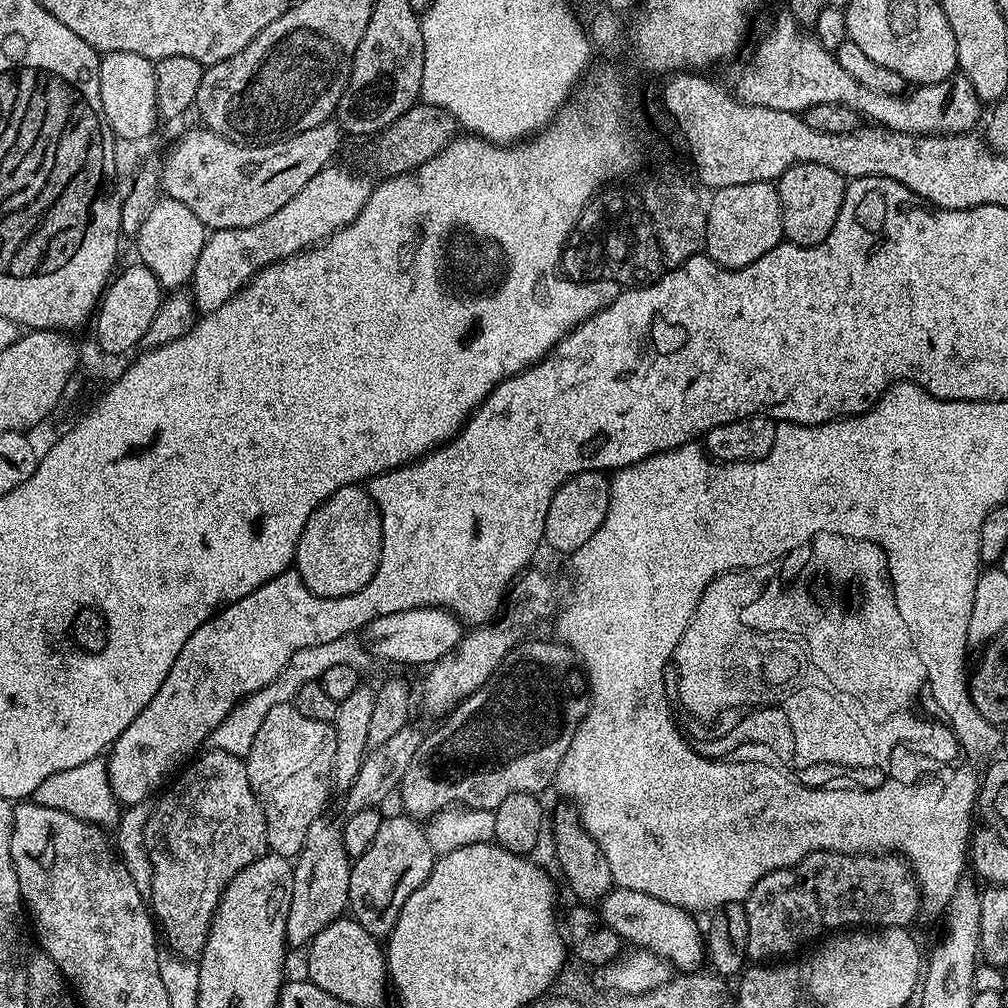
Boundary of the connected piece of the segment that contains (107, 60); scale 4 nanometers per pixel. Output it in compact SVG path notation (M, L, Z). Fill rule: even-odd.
M110 52L100 56L100 93L113 137L146 141L156 128L156 65L142 54Z

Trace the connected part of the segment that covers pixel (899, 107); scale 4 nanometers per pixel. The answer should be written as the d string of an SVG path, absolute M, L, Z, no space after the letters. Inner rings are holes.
M785 14L780 16L768 28L768 33L756 44L752 57L740 68L736 76L734 95L741 104L766 106L770 110L786 110L802 114L810 106L826 106L837 104L846 110L854 110L857 117L866 119L873 125L887 128L889 132L914 134L915 136L959 136L973 131L976 119L980 116L982 101L976 96L974 86L967 77L957 74L946 78L942 82L921 84L913 87L907 94L880 94L875 90L868 90L861 82L848 74L833 53L826 51L822 42L816 40L815 35L804 36L805 29L796 23L795 16Z

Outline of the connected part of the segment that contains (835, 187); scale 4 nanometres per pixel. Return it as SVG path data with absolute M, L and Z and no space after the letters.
M795 164L780 175L778 187L784 240L800 248L822 243L830 234L830 230L834 230L834 222L838 222L838 214L844 201L845 177L830 170L830 166Z

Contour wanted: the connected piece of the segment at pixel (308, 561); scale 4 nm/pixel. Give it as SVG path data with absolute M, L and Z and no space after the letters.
M359 485L339 488L311 512L296 547L294 568L314 595L318 597L348 597L370 582L381 561L381 514L367 489Z

